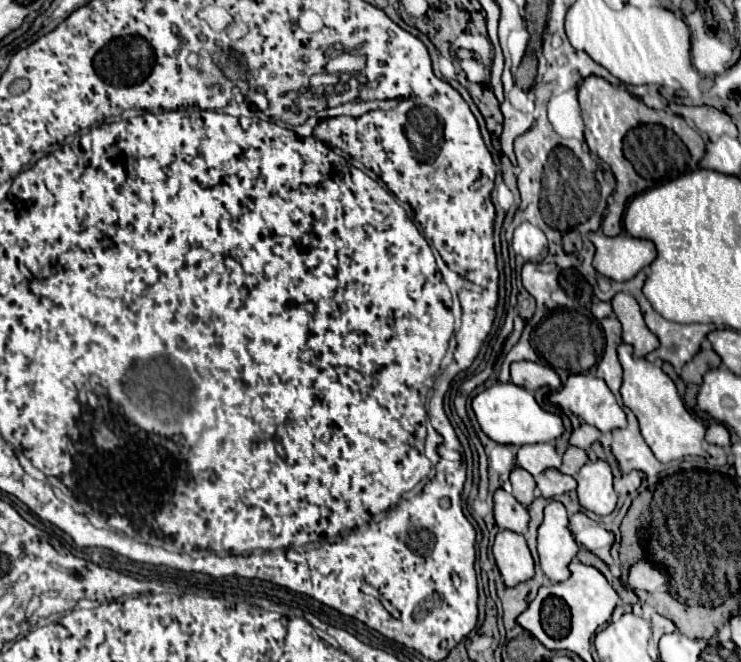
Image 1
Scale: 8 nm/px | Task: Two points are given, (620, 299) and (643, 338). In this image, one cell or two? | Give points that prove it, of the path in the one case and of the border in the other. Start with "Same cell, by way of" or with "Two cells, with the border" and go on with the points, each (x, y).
Same cell, by way of (628, 319)

